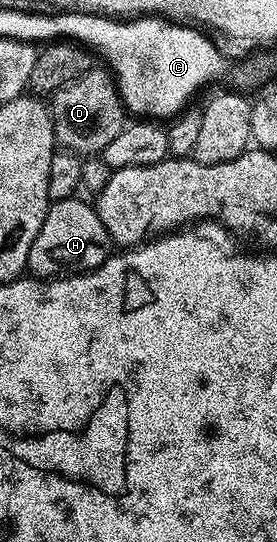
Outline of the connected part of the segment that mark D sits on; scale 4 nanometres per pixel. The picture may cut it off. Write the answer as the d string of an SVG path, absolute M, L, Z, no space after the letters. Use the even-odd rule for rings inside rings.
M96 65L88 73L81 75L68 86L55 91L52 96L52 114L54 116L54 137L59 148L74 152L79 157L97 156L128 126L128 112L118 95L113 74L105 66Z

